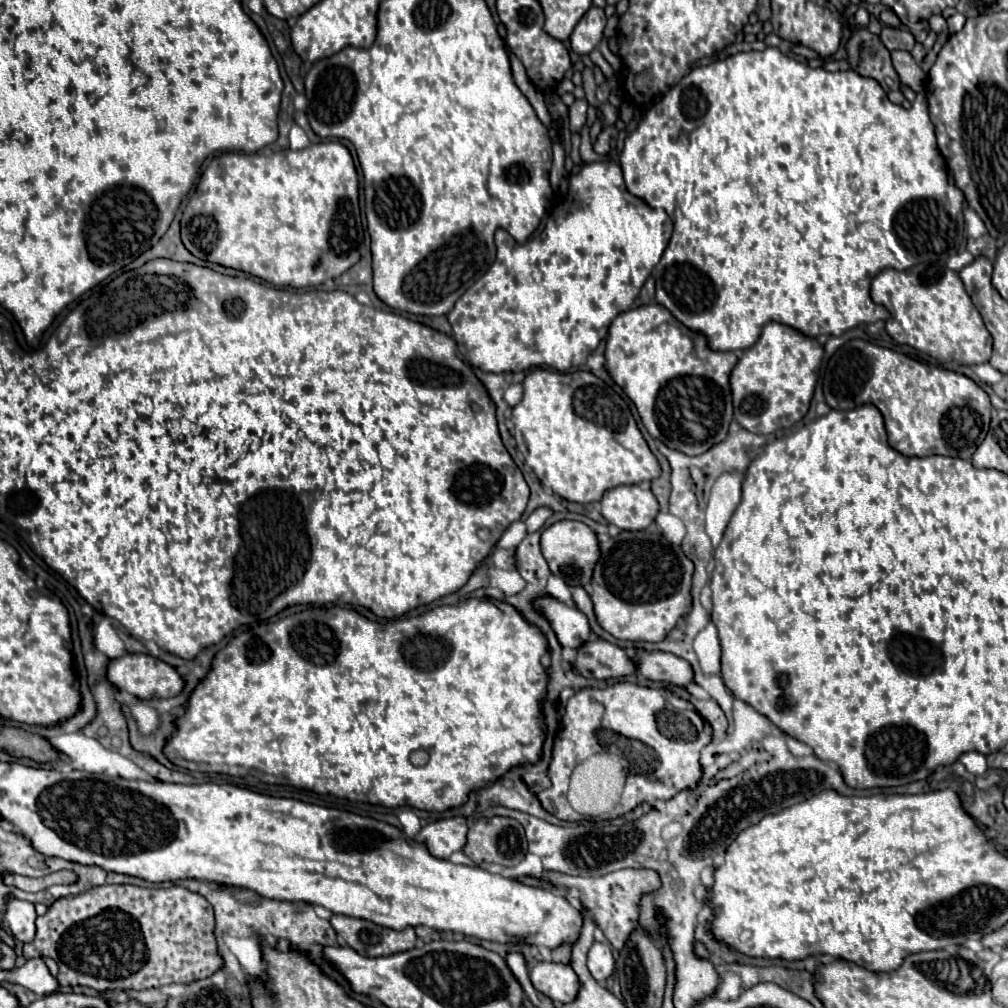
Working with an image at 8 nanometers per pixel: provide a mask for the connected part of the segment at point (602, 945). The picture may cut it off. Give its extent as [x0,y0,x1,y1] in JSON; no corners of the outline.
[588,942,614,984]

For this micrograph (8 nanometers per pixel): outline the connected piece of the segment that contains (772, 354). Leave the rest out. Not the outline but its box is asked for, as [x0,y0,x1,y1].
[730,322,822,434]

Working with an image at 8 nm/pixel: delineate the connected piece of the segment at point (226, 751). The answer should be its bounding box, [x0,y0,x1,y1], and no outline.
[162,598,548,812]

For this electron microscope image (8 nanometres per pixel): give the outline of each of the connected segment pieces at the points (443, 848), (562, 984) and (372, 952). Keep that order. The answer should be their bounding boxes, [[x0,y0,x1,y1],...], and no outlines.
[[414,816,468,858],[530,962,580,1004],[330,916,416,956]]

